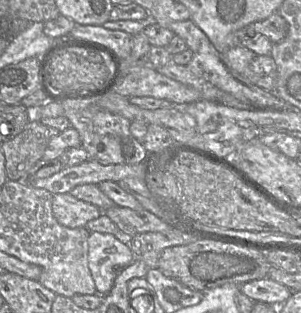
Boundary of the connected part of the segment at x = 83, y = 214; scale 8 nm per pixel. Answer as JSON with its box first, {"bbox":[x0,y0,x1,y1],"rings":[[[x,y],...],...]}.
{"bbox":[52,193,103,229],"rings":[[[62,193],[52,195],[52,213],[60,225],[75,229],[85,227],[89,221],[99,218],[103,211],[70,193]]]}

